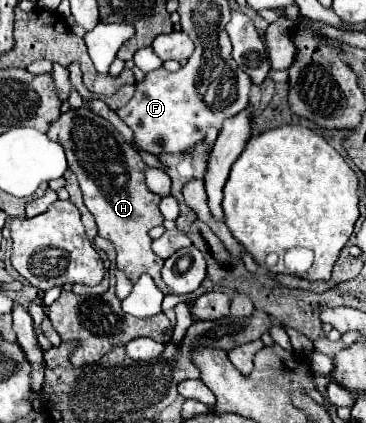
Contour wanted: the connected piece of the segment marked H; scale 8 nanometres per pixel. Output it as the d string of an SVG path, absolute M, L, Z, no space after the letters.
M85 106L63 112L55 122L49 124L47 136L65 148L69 168L79 180L85 206L95 216L99 236L109 238L115 244L117 268L123 270L131 282L147 272L149 276L153 276L155 284L165 294L169 294L161 276L164 260L153 254L153 240L149 236L149 230L157 224L163 224L165 220L159 212L161 196L153 194L147 188L147 164L141 160L141 154L135 150L135 146L125 142L125 138L105 118L93 114Z

